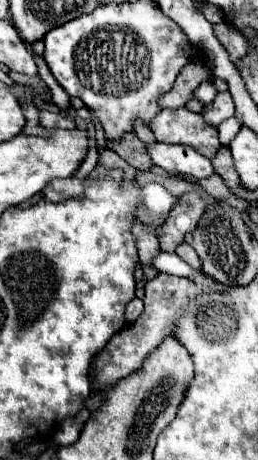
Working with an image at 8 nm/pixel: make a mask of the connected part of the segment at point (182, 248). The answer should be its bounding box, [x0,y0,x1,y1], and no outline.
[177,243,201,269]

